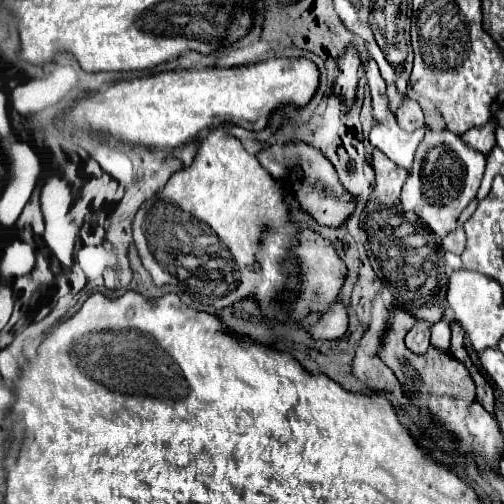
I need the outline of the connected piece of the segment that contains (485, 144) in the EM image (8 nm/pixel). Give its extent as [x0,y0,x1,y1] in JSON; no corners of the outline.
[462,115,496,156]

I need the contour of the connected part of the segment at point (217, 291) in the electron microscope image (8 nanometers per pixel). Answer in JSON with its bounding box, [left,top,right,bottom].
[134,128,348,340]

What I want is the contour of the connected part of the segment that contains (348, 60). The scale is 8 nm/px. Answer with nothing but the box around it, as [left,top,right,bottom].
[334,44,360,106]

